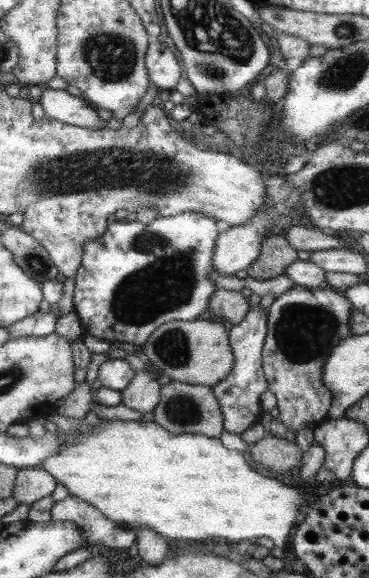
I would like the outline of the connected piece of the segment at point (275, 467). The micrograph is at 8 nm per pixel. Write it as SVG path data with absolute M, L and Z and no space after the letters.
M267 432L258 442L251 444L249 452L251 460L275 474L299 467L302 460L302 452L294 441L281 439Z

